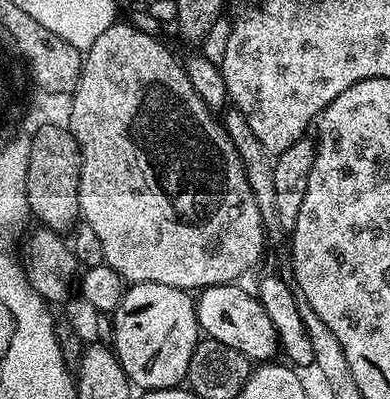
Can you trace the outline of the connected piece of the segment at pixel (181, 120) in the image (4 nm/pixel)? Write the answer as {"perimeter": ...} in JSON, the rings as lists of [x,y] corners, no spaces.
{"perimeter":[[[116,20],[109,28],[105,28],[105,32],[101,32],[101,36],[97,36],[97,40],[89,48],[83,71],[79,73],[79,83],[70,95],[69,129],[75,134],[80,156],[79,213],[85,225],[97,232],[97,240],[101,240],[104,263],[112,266],[124,283],[160,282],[188,292],[198,292],[205,286],[235,284],[240,281],[242,274],[249,273],[263,258],[263,245],[266,244],[268,235],[265,233],[261,212],[254,202],[245,168],[227,135],[224,123],[217,117],[216,111],[210,110],[205,100],[201,100],[197,88],[193,88],[184,63],[175,62],[170,48],[162,46],[159,40],[154,34],[139,31],[130,21]]]}

